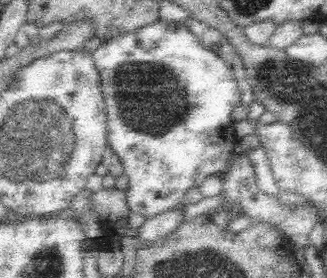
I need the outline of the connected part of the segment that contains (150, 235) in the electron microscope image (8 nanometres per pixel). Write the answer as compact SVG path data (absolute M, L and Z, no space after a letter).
M180 203L160 214L148 217L137 230L137 238L146 244L166 236L184 222L184 216L186 216L186 208L184 208L184 204Z

